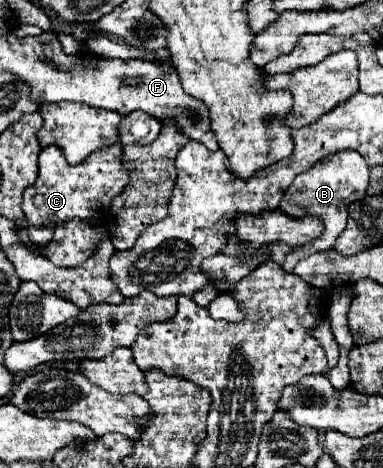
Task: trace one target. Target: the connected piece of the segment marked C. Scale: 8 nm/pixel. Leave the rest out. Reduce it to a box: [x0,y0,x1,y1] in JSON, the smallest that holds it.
[21,146,129,228]

